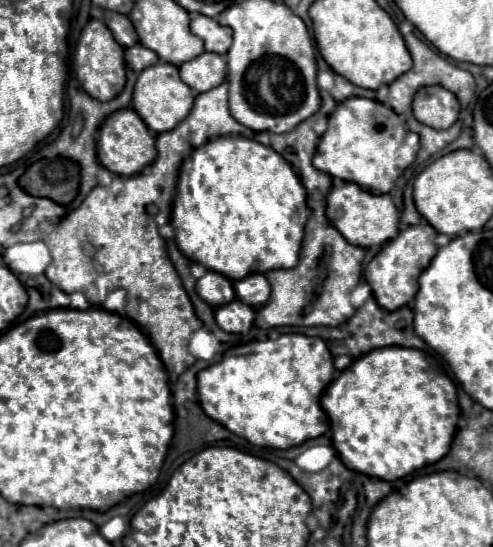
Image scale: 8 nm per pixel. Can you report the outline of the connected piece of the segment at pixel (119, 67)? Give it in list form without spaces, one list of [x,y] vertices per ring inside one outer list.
[[[89,20],[89,24],[81,30],[81,38],[75,48],[75,74],[81,82],[83,90],[97,100],[115,98],[125,86],[125,58],[123,46],[113,40],[111,30],[101,20]]]

